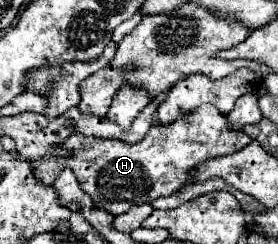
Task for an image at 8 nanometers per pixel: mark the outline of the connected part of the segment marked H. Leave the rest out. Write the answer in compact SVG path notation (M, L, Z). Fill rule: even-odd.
M200 105L170 125L152 127L136 145L112 139L84 141L84 137L70 137L64 145L72 149L72 157L56 157L54 153L48 153L48 157L30 163L36 179L46 185L56 179L56 171L72 167L80 187L94 199L94 203L112 215L120 215L132 205L152 203L158 197L176 193L192 181L192 169L198 169L198 165L208 159L232 155L244 149L250 141L252 139L244 131L232 129L226 115L214 105Z

